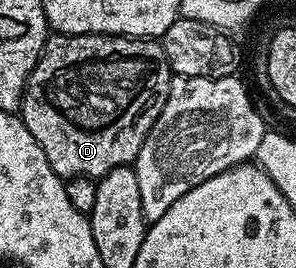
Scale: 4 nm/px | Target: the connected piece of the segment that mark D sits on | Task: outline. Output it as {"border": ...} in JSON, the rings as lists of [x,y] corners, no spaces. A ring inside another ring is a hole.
{"border":[[[52,34],[30,74],[18,115],[26,130],[34,134],[34,142],[42,146],[42,154],[46,154],[46,162],[50,162],[56,176],[99,178],[116,168],[135,165],[146,134],[162,114],[162,106],[166,106],[173,75],[163,43],[155,39]]]}

